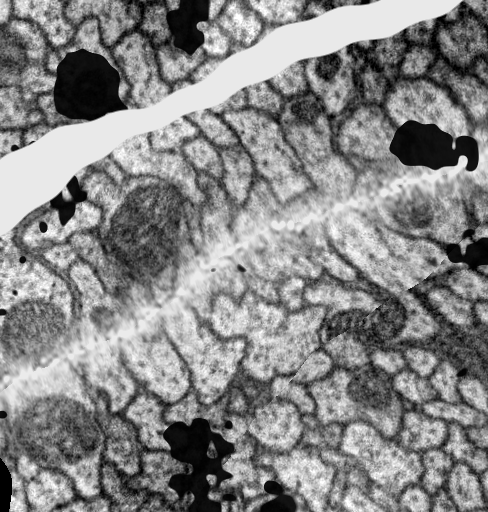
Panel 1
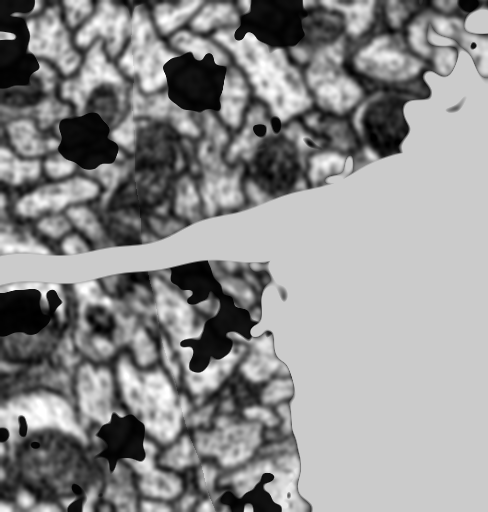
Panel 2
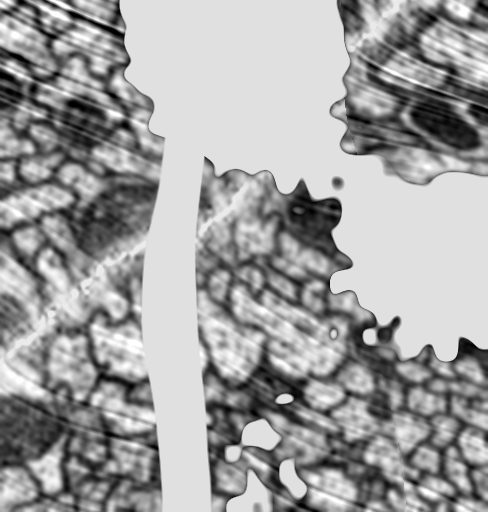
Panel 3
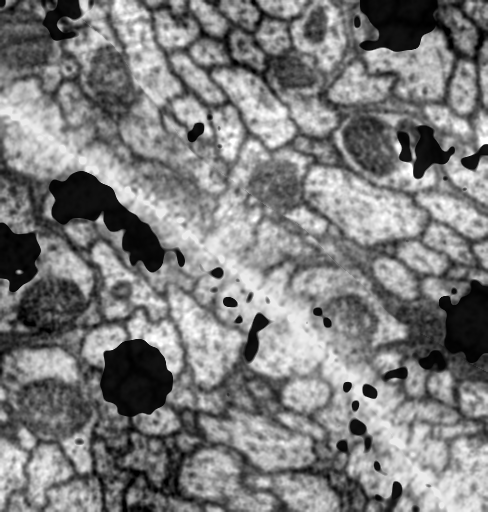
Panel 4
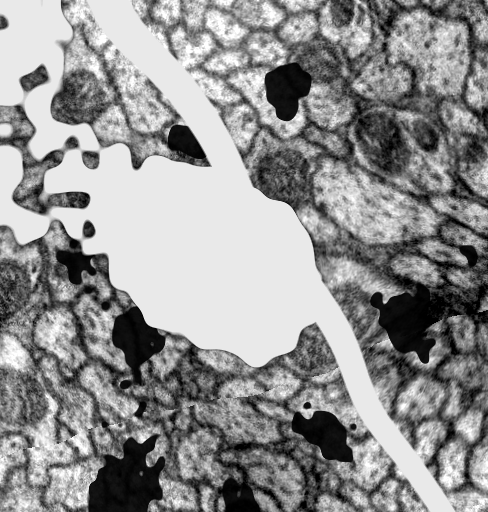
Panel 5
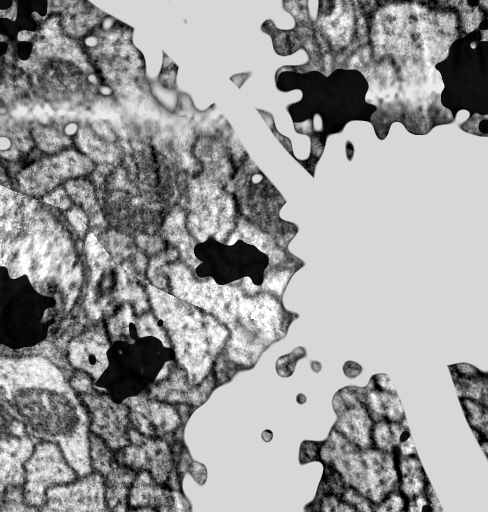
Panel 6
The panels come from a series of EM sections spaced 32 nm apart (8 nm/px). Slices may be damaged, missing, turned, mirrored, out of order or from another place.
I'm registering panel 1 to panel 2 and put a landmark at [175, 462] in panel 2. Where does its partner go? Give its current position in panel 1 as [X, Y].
[179, 415]

